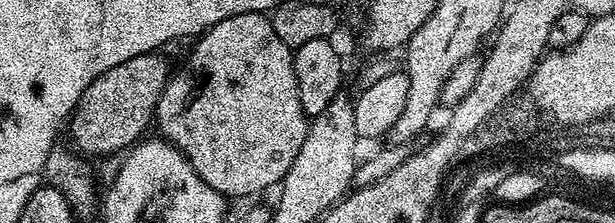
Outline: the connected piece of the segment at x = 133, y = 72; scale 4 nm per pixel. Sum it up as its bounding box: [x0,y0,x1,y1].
[67,51,171,156]

